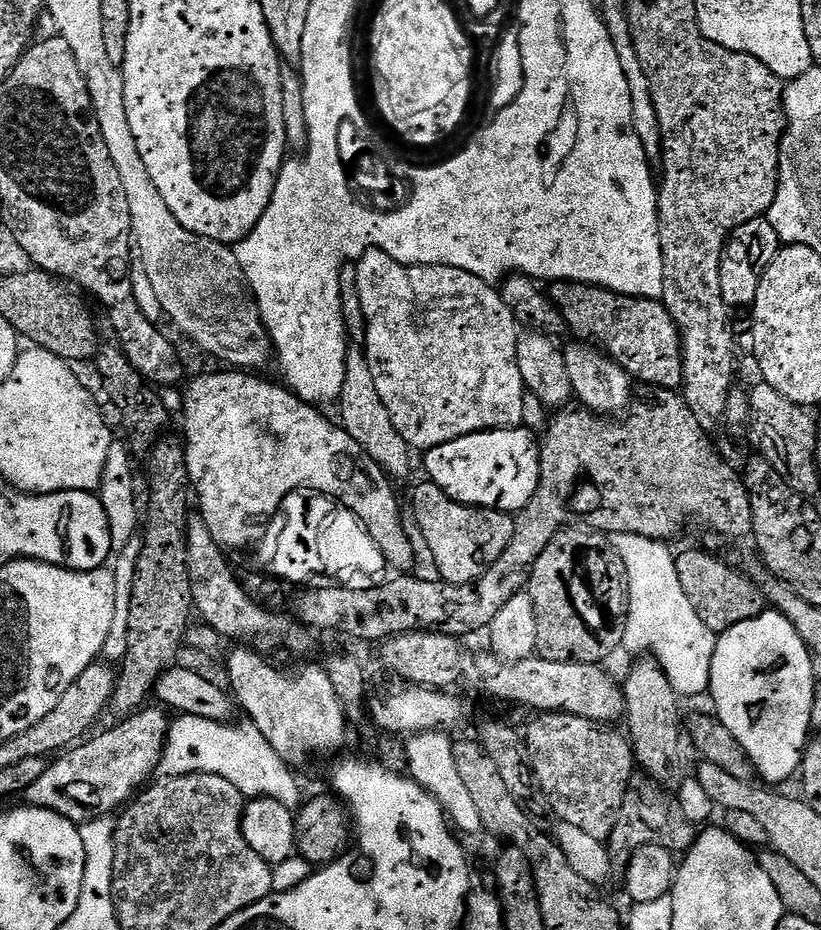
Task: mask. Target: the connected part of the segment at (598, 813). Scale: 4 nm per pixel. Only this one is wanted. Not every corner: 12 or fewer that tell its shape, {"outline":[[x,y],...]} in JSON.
{"outline":[[565,712],[528,724],[557,821],[607,841],[634,775],[631,743]]}

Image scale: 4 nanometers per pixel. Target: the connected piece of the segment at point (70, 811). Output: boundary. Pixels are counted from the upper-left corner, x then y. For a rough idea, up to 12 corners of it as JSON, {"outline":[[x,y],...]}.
{"outline":[[145,706],[69,747],[22,794],[78,826],[153,779],[170,716]]}

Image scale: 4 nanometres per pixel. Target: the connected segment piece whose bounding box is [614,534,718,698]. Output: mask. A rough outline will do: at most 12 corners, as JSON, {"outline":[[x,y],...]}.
{"outline":[[616,536],[628,571],[623,647],[677,696],[710,686],[717,633],[663,540]]}

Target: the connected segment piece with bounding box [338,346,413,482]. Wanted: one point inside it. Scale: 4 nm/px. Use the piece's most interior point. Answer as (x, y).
(362, 415)

